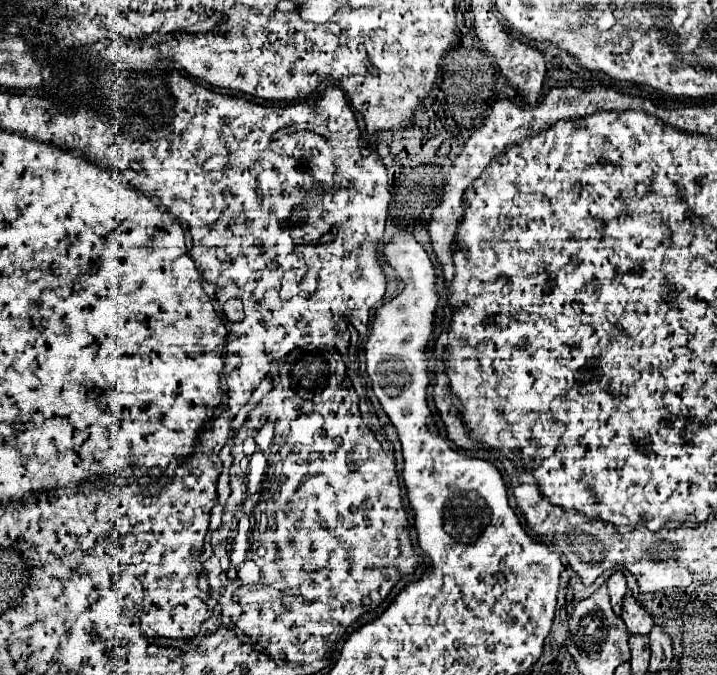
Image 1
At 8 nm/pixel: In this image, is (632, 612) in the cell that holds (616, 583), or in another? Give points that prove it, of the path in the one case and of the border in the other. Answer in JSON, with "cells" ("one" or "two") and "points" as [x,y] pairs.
{"cells":"two","points":[[620,616],[620,614],[622,613],[622,606],[626,594],[628,593]]}

